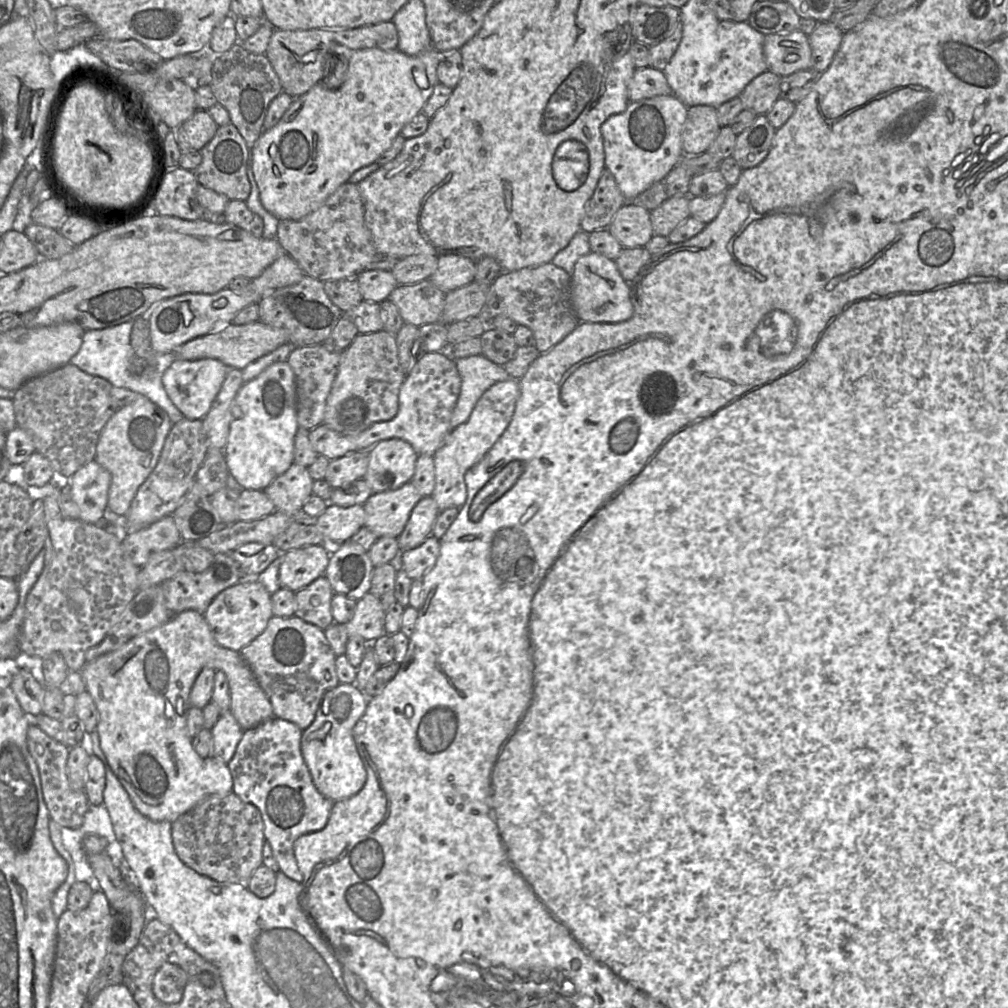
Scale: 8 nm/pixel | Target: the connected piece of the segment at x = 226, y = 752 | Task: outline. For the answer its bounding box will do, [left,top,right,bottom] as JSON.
[212,710,244,763]

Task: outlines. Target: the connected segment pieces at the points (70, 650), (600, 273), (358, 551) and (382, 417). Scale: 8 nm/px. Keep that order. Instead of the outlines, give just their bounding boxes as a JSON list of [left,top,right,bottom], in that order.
[[19,482,140,672],[571,251,634,322],[323,541,373,600],[322,330,406,435]]

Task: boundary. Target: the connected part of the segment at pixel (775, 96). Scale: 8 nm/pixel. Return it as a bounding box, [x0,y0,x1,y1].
[738,70,781,115]

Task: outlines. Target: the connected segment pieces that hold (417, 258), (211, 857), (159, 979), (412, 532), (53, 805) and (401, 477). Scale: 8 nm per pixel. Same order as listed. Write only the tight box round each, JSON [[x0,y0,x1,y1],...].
[[391,254,438,285],[172,792,265,887],[153,963,188,1004],[397,496,440,551],[27,722,90,828],[364,438,418,493]]

